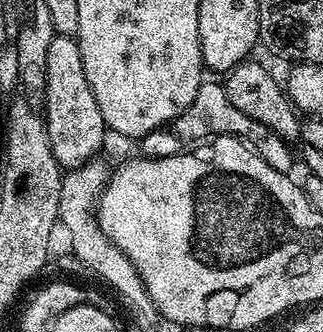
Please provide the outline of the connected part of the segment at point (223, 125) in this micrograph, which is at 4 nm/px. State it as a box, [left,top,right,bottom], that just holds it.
[141,79,294,174]

